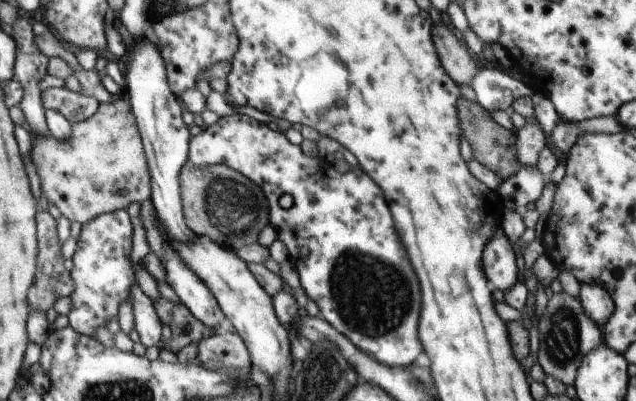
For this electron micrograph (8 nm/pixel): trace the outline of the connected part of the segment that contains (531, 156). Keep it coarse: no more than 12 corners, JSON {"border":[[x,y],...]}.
{"border":[[536,119],[515,130],[518,160],[535,166],[545,149],[545,131]]}

